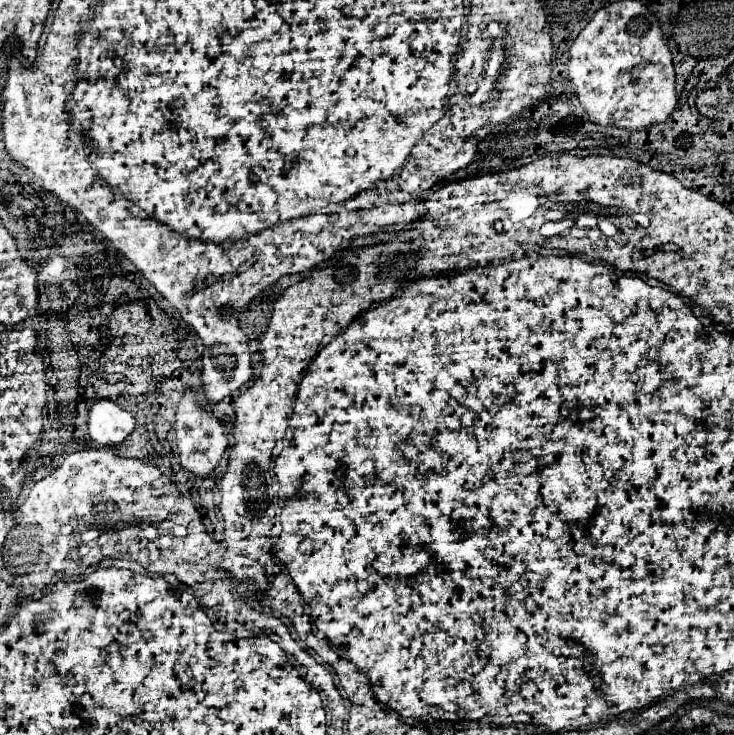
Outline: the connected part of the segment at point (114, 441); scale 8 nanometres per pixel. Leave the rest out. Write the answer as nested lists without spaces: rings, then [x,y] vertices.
[[[98,399],[90,407],[88,431],[92,441],[102,447],[120,445],[136,429],[134,415],[108,399]]]

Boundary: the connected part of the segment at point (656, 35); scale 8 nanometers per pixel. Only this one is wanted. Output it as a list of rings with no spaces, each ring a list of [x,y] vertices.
[[[618,1],[600,9],[582,29],[570,47],[568,79],[576,87],[578,101],[596,125],[610,125],[628,131],[644,131],[656,123],[664,123],[676,109],[676,74],[670,49],[658,25],[658,19],[640,1]]]

